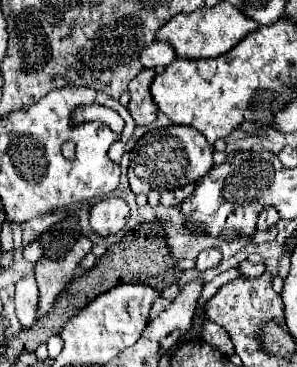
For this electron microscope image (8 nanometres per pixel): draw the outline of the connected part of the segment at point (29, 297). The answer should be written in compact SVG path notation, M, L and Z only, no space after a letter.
M34 273L16 281L16 315L22 327L30 327L34 323L36 297L38 297L38 287Z

